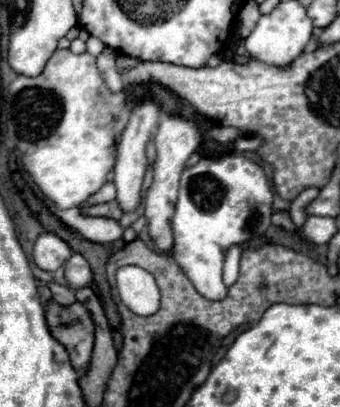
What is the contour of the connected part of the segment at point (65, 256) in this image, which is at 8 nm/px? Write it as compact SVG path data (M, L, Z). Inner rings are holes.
M42 233L34 243L34 263L44 271L56 271L72 257L70 245L54 233Z

